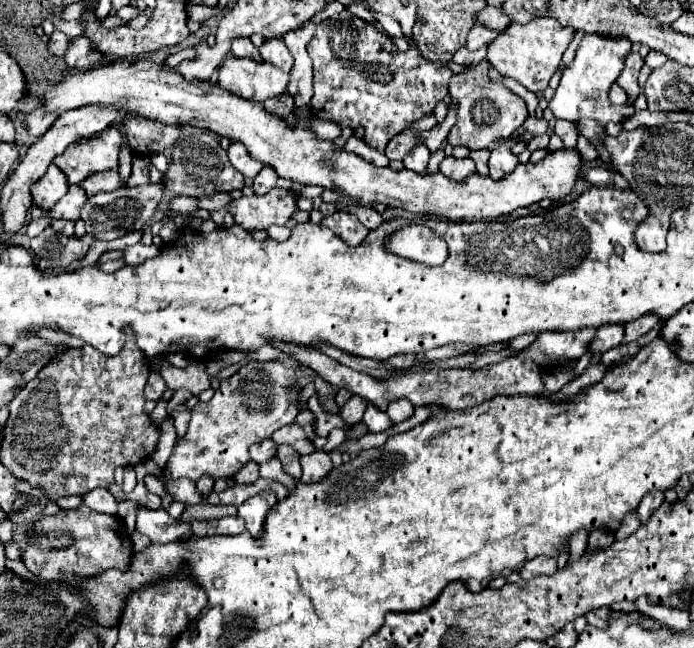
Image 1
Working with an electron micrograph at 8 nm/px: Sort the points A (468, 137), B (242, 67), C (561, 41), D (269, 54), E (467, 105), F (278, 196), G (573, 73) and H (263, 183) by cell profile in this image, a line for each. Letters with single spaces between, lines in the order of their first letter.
A E
B
C
D
F
G
H

